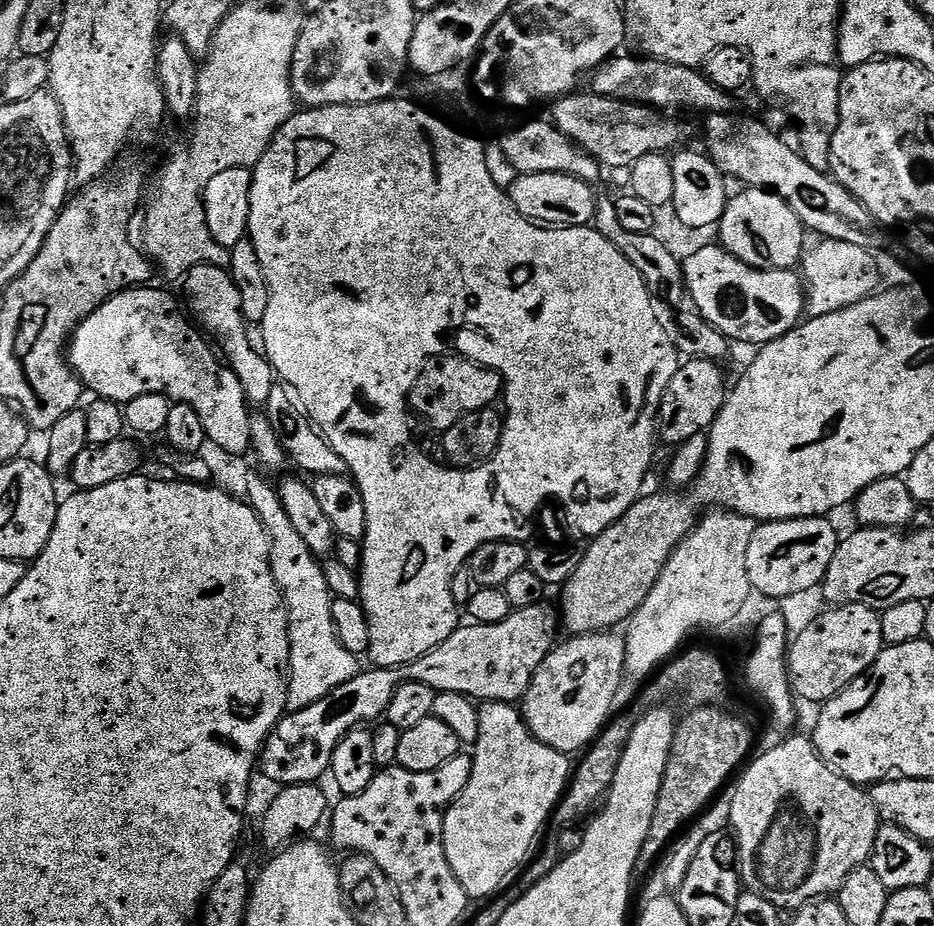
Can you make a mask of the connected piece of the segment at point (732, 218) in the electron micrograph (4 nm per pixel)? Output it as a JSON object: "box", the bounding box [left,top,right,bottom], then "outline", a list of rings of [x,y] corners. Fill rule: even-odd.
{"box":[718,187,806,269],"outline":[[[745,187],[744,192],[740,192],[729,199],[726,210],[722,214],[718,225],[719,243],[730,254],[734,254],[734,258],[738,258],[742,262],[746,262],[752,268],[791,268],[795,269],[801,263],[802,257],[805,255],[804,235],[806,229],[802,221],[798,218],[798,214],[794,214],[794,210],[790,210],[790,206],[781,196],[775,196],[771,190],[762,188]]]}

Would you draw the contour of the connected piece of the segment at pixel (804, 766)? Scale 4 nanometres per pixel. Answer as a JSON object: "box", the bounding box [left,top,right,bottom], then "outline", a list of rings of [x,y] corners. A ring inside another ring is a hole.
{"box":[728,735,882,910],"outline":[[[807,735],[792,736],[789,740],[784,740],[781,744],[774,745],[769,752],[762,753],[756,761],[754,760],[739,773],[739,776],[741,775],[740,781],[737,782],[736,789],[732,792],[732,801],[728,804],[728,820],[732,823],[733,830],[731,829],[731,831],[734,833],[736,842],[735,867],[740,873],[741,885],[747,891],[766,898],[781,910],[787,910],[787,908],[799,910],[806,904],[811,904],[821,898],[828,898],[833,894],[839,893],[840,887],[846,882],[846,878],[850,878],[850,874],[854,870],[865,867],[872,859],[874,838],[878,834],[882,821],[879,814],[876,813],[876,807],[871,795],[861,785],[851,784],[847,778],[840,776],[835,770],[829,768],[824,759],[816,753],[816,748],[812,745],[811,739]]]}

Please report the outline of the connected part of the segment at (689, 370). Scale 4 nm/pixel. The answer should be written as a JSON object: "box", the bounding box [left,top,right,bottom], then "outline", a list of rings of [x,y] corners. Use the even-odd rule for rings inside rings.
{"box":[658,358,726,446],"outline":[[[688,358],[681,363],[674,378],[670,378],[670,386],[666,386],[660,403],[658,436],[663,443],[665,440],[671,446],[679,446],[690,438],[705,435],[711,429],[722,410],[726,395],[724,372],[720,367],[715,360]]]}

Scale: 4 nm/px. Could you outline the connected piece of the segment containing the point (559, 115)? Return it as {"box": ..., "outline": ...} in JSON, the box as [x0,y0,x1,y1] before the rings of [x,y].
{"box":[550,90,680,169],"outline":[[[580,90],[559,97],[551,105],[550,120],[562,134],[566,134],[566,138],[596,157],[605,169],[631,169],[638,158],[646,158],[651,152],[671,153],[671,148],[679,142],[680,124],[668,117],[671,115],[643,104],[626,104],[622,100],[585,92]]]}

